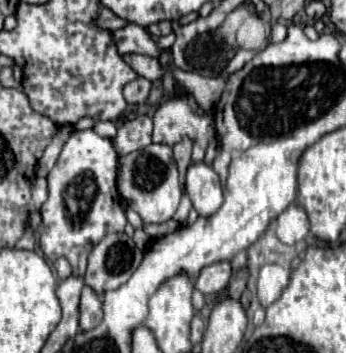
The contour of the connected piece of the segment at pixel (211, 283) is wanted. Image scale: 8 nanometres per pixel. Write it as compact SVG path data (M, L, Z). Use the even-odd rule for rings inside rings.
M218 261L208 267L204 267L196 279L196 289L202 291L204 295L218 295L226 289L228 281L232 277L232 269L228 261Z

